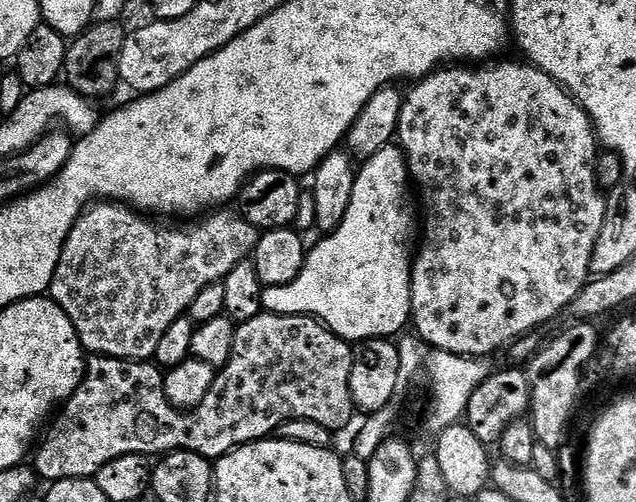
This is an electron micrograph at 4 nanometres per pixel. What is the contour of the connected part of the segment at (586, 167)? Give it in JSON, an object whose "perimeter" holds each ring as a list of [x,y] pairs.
{"perimeter":[[[520,60],[496,61],[476,67],[438,67],[420,78],[410,88],[414,89],[404,94],[396,136],[400,149],[405,153],[405,162],[409,165],[409,175],[419,194],[420,204],[421,201],[425,204],[425,238],[422,241],[420,238],[413,262],[411,325],[418,337],[430,347],[467,357],[488,357],[495,354],[496,349],[504,350],[519,338],[537,331],[533,329],[555,320],[564,309],[566,312],[572,306],[591,277],[591,255],[595,251],[599,231],[603,231],[607,200],[597,182],[599,142],[587,111],[583,111],[581,104],[542,69]]]}

